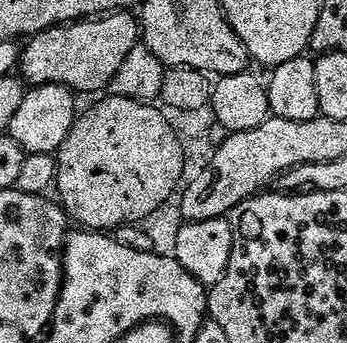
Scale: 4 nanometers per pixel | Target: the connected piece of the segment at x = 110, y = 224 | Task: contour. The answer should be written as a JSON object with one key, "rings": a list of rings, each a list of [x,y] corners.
{"rings":[[[105,96],[102,102],[95,103],[86,114],[85,111],[78,113],[77,121],[73,123],[67,140],[63,140],[55,157],[55,190],[61,193],[60,205],[76,225],[77,222],[81,225],[78,227],[93,232],[112,232],[119,226],[144,223],[144,218],[151,217],[173,193],[178,193],[182,185],[184,154],[175,132],[156,105],[136,102],[130,98]]]}

